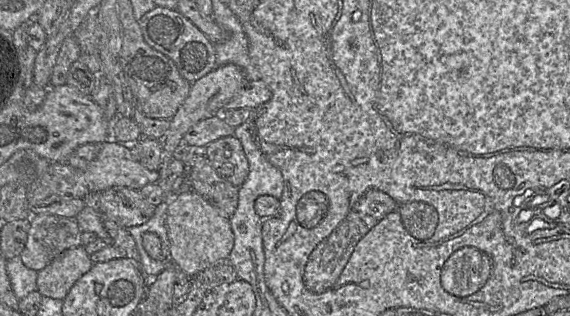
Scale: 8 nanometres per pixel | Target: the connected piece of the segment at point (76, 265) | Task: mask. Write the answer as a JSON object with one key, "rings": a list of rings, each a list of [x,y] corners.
{"rings":[[[84,246],[67,249],[37,272],[37,290],[41,296],[63,300],[73,284],[92,265]]]}

